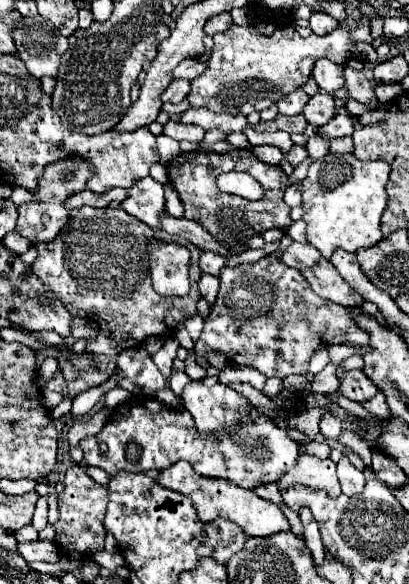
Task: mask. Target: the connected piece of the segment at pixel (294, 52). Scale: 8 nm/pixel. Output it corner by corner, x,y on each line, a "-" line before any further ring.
366,16
360,20
346,18
336,30
332,30
332,34
310,34
308,38
302,38
294,26
278,26
270,36
266,36
254,26
232,24
226,32
214,34
208,70
204,70
210,74
202,74
192,80
188,100
196,108
204,106
208,110
226,114
242,112
246,116
250,112
262,112
284,98
284,94
302,88
308,82
312,66
318,58
330,58
336,64
346,64
352,58
354,44
370,44
372,40
370,18

